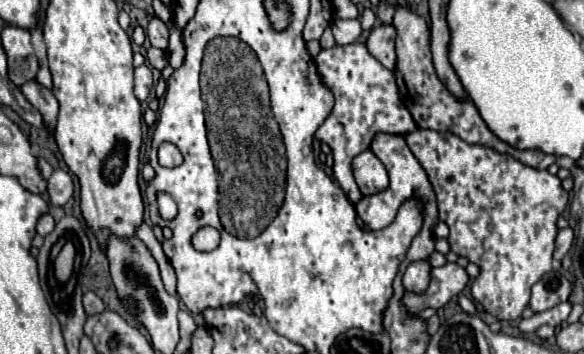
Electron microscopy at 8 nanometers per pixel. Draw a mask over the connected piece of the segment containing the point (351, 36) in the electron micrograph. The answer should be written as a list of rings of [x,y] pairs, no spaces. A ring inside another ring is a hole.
[[[336,18],[332,22],[332,32],[334,32],[334,38],[336,38],[336,44],[352,44],[358,40],[362,28],[360,28],[360,20],[342,20],[342,18]]]

